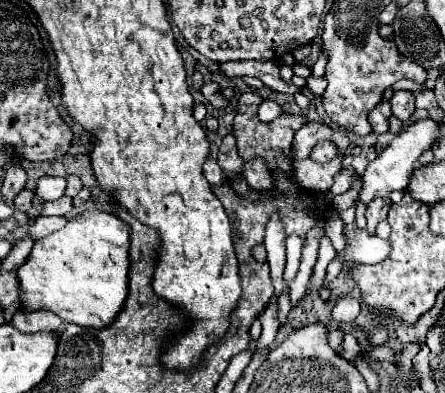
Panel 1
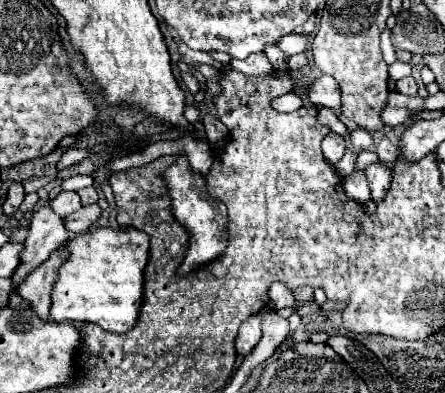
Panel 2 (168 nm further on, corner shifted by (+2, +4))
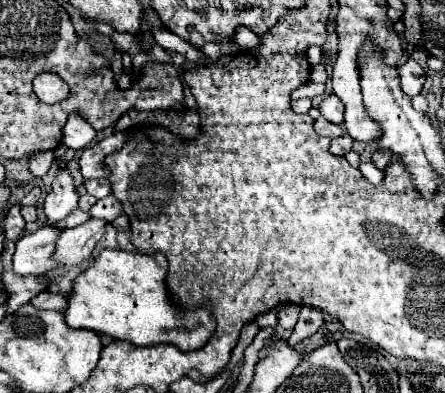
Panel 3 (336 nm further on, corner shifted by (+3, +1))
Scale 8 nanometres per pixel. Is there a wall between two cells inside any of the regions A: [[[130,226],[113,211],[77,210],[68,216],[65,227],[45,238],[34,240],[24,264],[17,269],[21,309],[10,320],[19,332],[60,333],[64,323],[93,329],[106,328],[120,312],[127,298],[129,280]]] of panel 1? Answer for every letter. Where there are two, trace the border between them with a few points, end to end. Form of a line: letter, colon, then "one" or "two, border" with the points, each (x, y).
A: two, border (20, 309), (48, 310), (54, 313), (63, 323)

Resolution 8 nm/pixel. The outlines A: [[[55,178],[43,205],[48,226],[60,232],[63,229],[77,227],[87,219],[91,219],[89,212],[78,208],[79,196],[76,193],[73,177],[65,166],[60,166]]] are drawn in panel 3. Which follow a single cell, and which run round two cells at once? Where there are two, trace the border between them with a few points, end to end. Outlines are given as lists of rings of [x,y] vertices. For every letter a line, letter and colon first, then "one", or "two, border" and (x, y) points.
A: two, border (77, 208), (59, 224), (61, 229)

